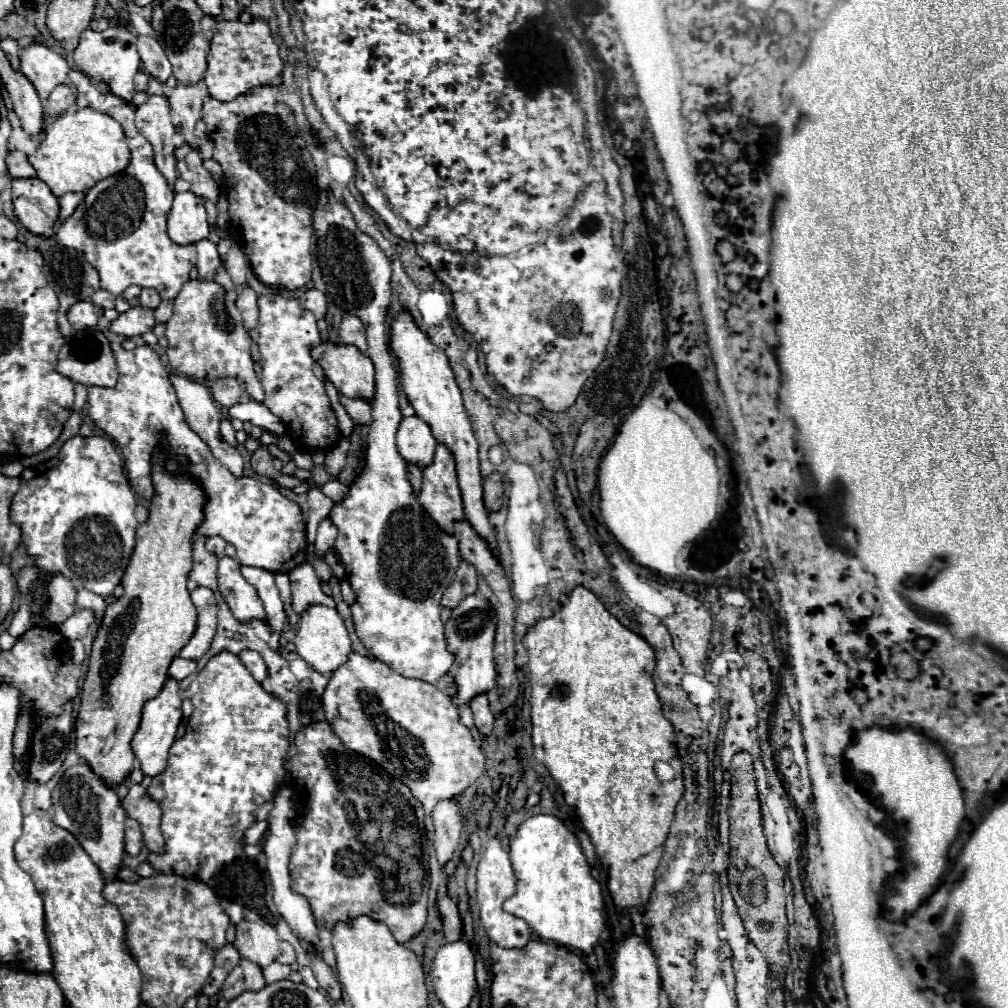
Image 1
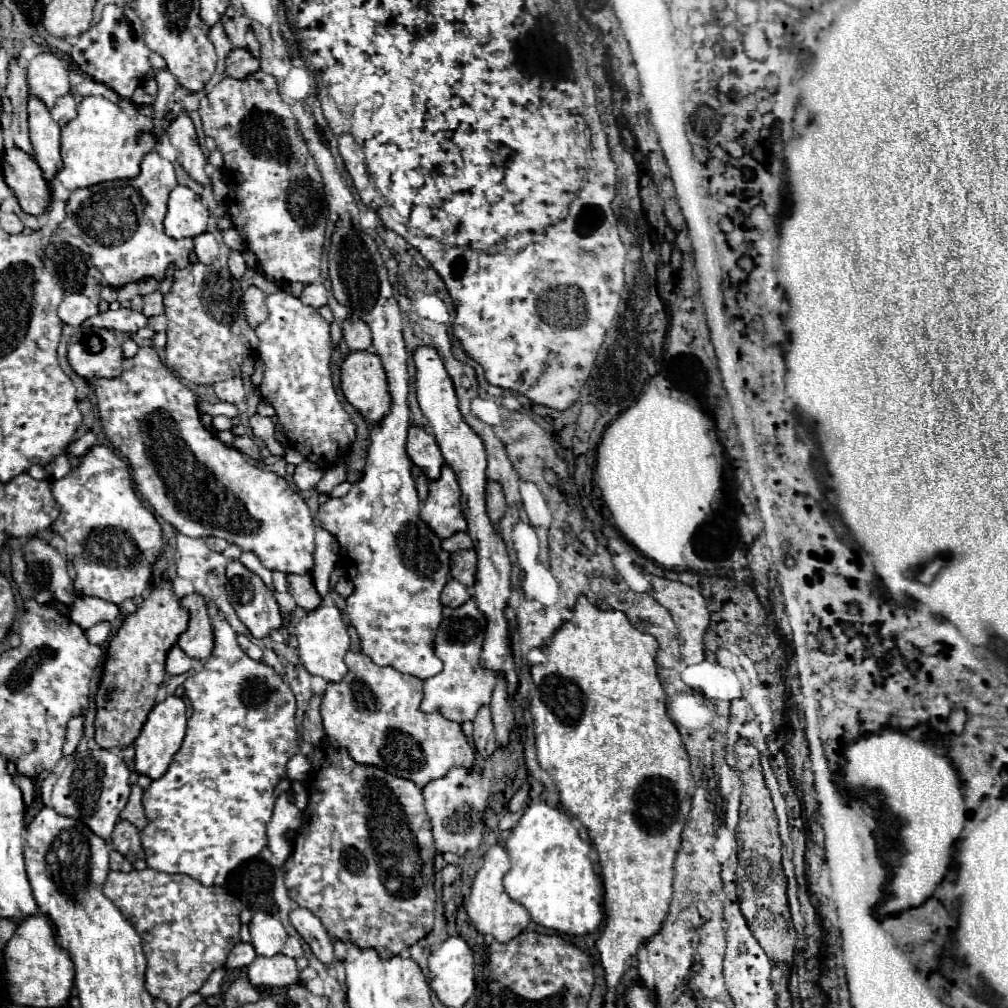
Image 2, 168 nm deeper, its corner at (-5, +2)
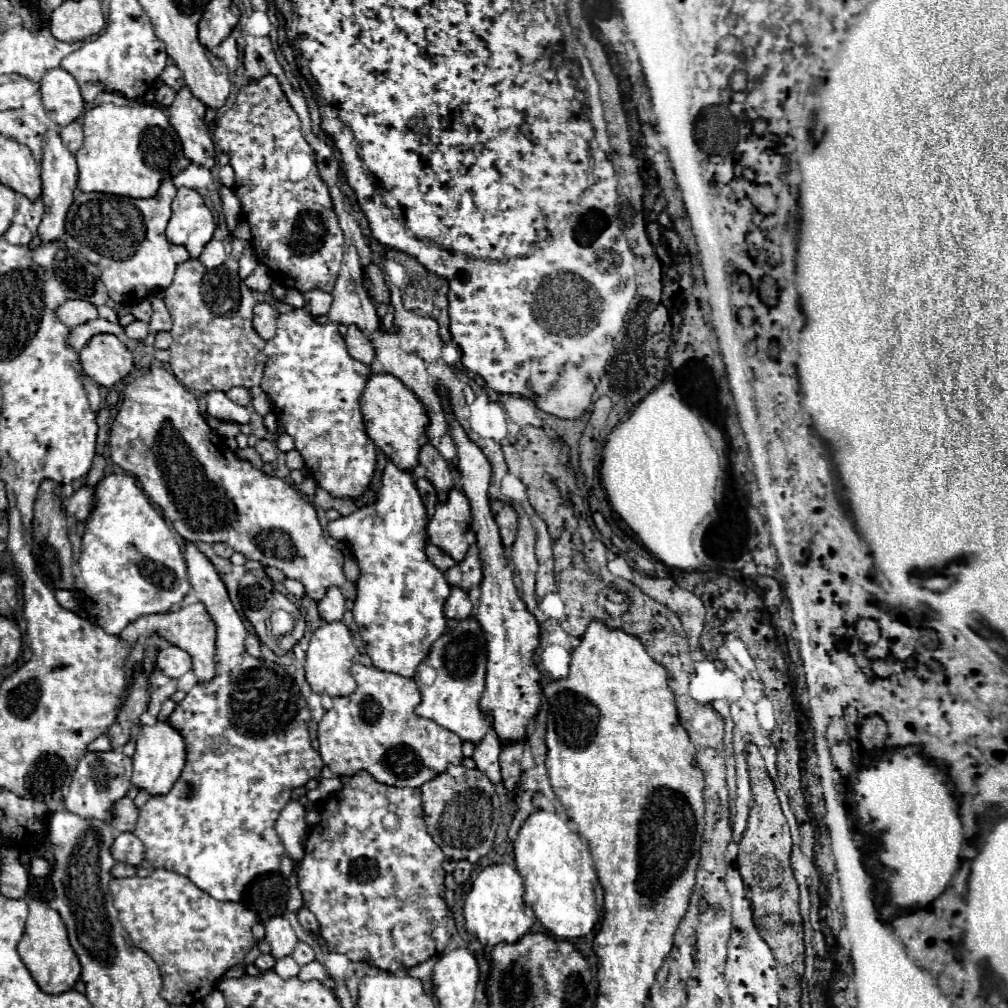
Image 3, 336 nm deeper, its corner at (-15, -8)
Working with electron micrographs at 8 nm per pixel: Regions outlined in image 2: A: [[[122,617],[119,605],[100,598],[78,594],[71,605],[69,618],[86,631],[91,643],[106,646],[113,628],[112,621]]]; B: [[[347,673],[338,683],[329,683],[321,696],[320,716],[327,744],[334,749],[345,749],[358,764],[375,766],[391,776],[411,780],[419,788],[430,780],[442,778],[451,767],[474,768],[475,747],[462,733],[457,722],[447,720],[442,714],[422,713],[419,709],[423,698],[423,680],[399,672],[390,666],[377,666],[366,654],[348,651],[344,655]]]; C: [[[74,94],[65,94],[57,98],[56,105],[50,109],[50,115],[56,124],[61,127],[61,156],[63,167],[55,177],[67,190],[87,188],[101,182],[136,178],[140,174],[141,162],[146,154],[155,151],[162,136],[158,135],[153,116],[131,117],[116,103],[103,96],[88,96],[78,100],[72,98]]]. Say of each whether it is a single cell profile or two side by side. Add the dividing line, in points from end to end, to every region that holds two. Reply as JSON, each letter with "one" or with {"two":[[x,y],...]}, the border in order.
{"A":{"two":[[111,623],[108,620],[102,619],[96,621],[85,630]]},"B":"one","C":{"two":[[78,100],[76,103],[76,114],[61,127]]}}

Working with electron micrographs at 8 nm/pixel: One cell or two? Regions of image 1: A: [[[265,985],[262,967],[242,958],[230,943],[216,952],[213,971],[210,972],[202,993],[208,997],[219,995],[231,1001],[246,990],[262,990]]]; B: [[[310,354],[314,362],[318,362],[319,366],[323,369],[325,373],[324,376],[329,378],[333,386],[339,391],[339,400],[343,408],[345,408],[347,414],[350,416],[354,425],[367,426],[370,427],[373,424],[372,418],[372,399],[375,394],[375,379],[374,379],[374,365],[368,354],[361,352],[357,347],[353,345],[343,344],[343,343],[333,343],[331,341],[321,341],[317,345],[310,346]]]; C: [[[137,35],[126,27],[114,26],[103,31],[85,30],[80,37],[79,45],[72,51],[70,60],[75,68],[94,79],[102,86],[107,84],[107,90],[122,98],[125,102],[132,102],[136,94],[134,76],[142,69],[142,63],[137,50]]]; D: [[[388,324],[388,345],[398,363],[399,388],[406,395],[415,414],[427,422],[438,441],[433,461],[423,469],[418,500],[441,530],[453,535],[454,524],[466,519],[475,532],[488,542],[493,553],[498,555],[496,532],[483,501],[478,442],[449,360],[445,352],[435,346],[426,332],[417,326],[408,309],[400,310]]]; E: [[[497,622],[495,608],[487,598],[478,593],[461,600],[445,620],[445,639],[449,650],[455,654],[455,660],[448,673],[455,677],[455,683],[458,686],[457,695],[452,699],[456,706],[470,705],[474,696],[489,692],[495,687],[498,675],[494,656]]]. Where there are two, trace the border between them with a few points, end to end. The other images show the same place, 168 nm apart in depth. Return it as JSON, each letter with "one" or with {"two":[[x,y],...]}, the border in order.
{"A":{"two":[[241,957],[226,975],[219,988],[219,994]]},"B":{"two":[[340,394],[343,393],[349,397],[364,397],[371,401]]},"C":"one","D":{"two":[[438,442],[440,441],[451,452],[454,459],[465,518]]},"E":"one"}

